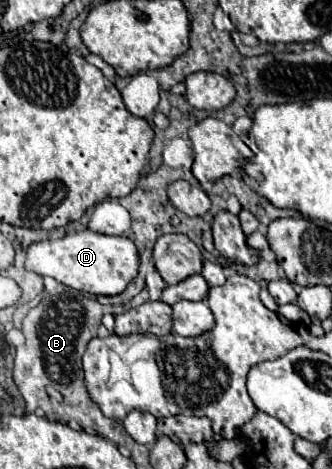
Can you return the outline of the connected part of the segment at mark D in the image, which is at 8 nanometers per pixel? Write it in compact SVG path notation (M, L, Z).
M81 229L65 235L63 239L47 239L33 243L27 249L25 267L33 273L53 277L59 283L77 291L93 295L119 295L137 277L139 255L137 247L127 237L99 235L89 229Z

